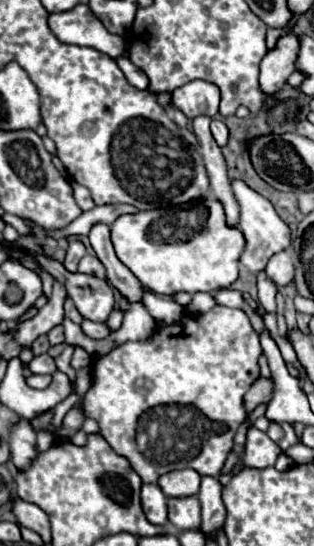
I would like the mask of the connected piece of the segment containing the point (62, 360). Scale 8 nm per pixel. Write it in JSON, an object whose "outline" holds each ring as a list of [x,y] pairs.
{"outline":[[[66,346],[63,353],[56,358],[56,367],[59,371],[67,374],[70,382],[73,383],[76,377],[75,370],[71,367],[71,359],[75,346]]]}

